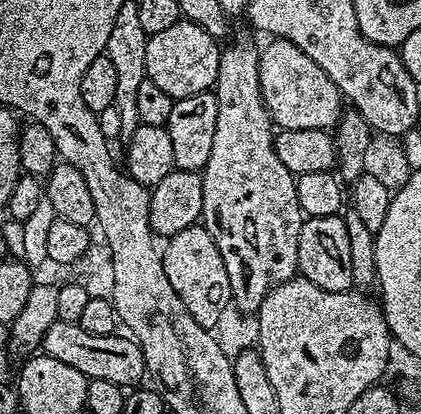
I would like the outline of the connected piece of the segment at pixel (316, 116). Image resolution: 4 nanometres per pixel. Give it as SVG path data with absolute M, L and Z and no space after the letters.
M273 37L268 42L260 48L259 89L274 124L282 131L336 128L343 110L343 96L335 81L291 41Z

